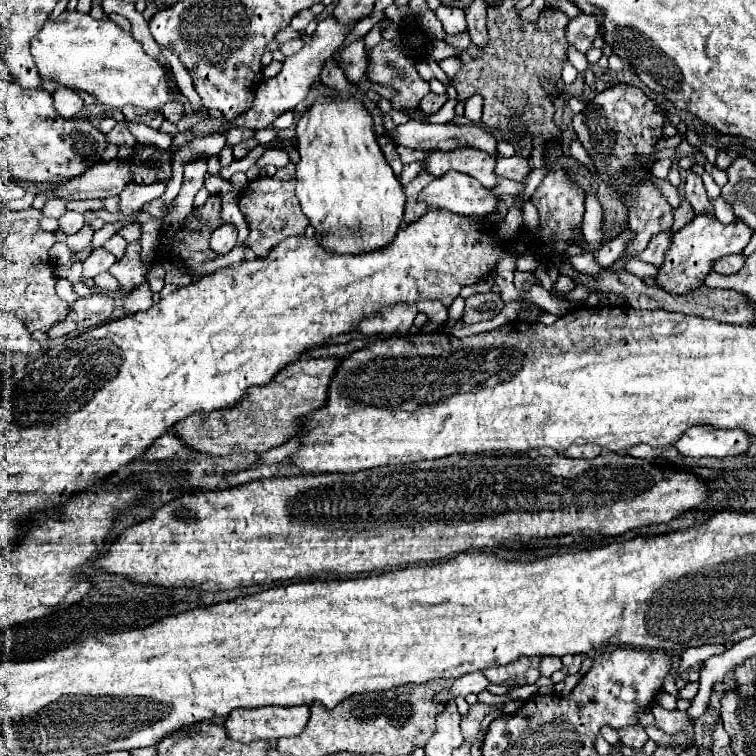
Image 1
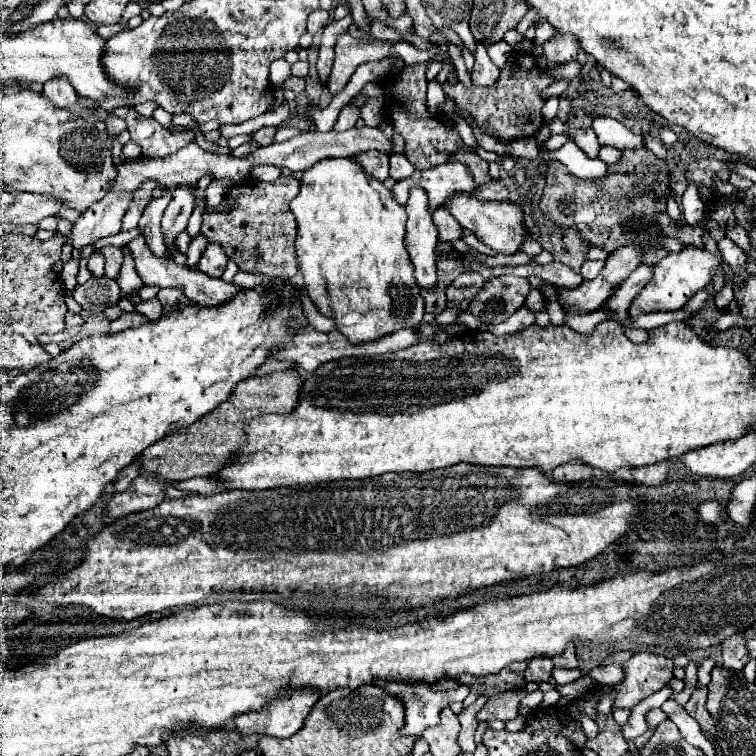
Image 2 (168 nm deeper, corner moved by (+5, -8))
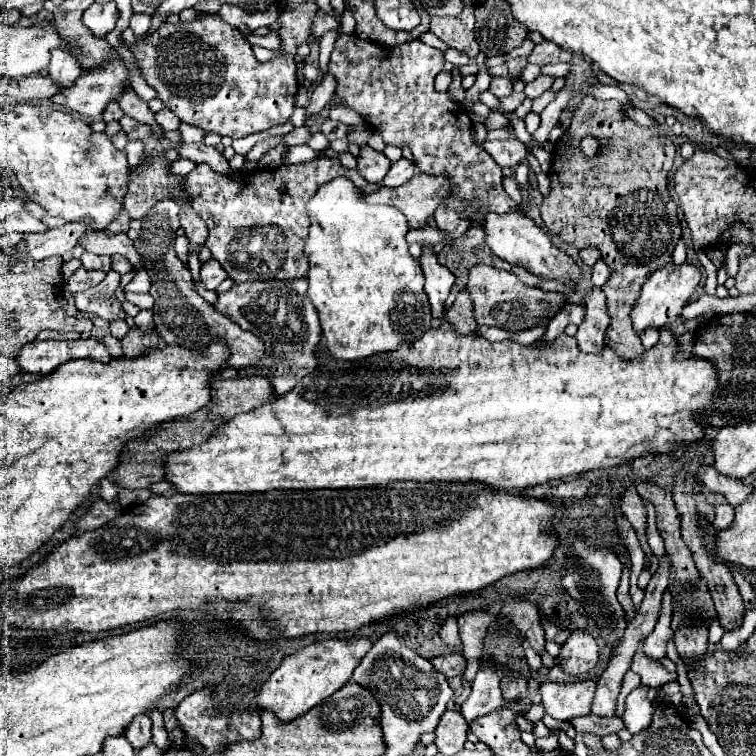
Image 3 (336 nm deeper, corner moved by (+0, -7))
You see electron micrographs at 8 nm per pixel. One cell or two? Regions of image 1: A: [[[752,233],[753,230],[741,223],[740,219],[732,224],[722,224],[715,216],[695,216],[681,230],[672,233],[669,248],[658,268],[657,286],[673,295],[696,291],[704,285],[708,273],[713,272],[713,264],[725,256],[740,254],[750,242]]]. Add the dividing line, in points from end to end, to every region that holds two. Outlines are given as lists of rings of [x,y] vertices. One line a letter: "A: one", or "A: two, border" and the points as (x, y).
A: one

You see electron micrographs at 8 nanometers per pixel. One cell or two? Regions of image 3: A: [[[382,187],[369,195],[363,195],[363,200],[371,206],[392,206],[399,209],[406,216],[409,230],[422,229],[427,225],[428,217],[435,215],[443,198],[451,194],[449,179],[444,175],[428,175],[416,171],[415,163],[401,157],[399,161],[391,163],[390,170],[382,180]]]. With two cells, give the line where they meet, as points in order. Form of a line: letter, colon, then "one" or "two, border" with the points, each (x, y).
A: two, border (416, 171), (401, 184), (393, 187), (382, 186)

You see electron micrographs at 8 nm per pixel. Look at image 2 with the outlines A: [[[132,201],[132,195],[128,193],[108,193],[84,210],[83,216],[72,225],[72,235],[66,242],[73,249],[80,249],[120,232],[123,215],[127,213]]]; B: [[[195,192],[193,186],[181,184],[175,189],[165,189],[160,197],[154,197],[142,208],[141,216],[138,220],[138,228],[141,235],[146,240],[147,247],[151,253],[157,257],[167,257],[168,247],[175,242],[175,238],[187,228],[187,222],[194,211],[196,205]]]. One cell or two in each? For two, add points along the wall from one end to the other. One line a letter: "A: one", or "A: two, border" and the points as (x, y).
A: one
B: two, border (173, 189), (172, 196), (160, 220), (163, 243), (167, 247)

